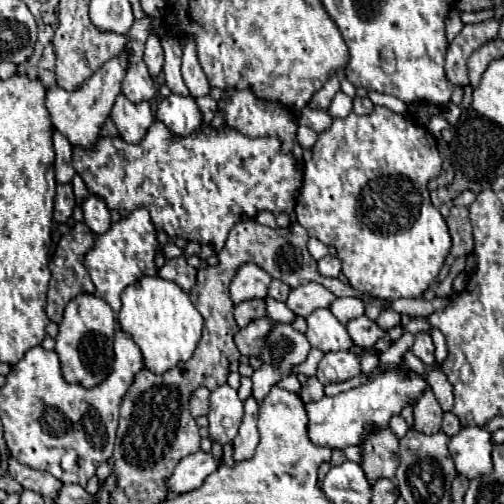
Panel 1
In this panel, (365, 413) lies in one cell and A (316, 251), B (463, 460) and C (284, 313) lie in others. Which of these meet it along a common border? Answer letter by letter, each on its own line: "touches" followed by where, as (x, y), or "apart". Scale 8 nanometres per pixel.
A: apart
B: apart
C: apart

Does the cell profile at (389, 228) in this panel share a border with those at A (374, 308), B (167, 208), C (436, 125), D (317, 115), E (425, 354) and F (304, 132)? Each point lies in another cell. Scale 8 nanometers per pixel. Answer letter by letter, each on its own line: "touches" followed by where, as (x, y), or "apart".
A: touches (381, 298)
B: touches (300, 190)
C: touches (432, 134)
D: touches (327, 129)
E: apart
F: touches (315, 141)

